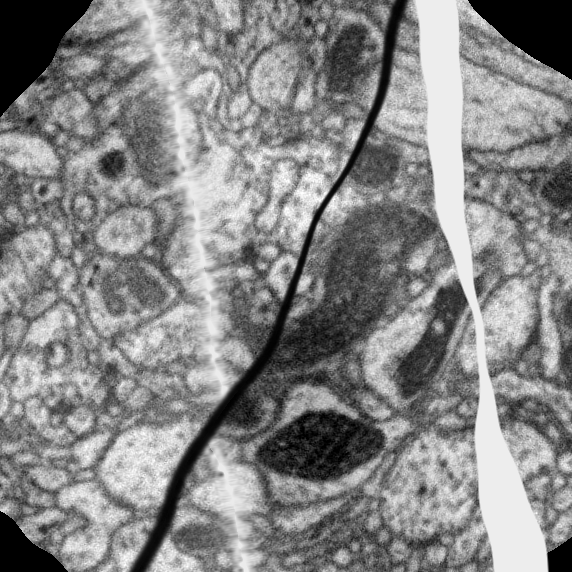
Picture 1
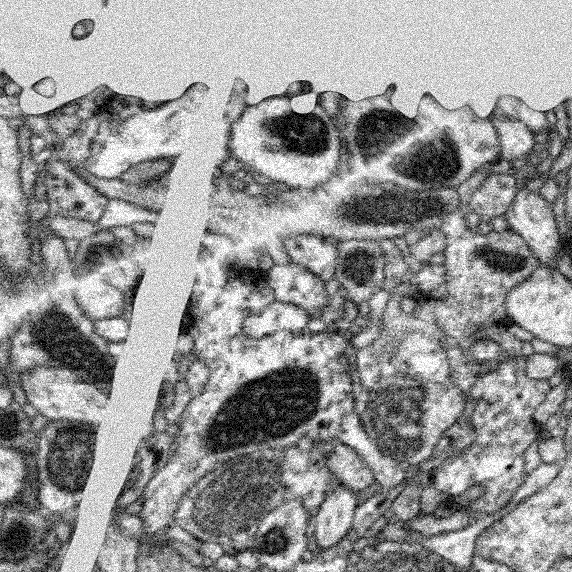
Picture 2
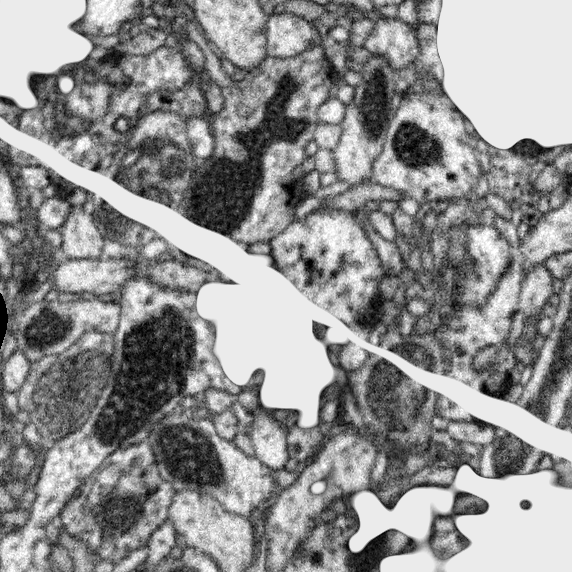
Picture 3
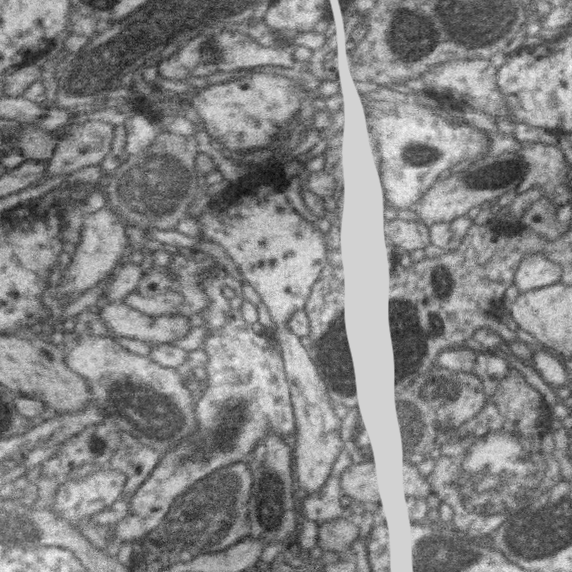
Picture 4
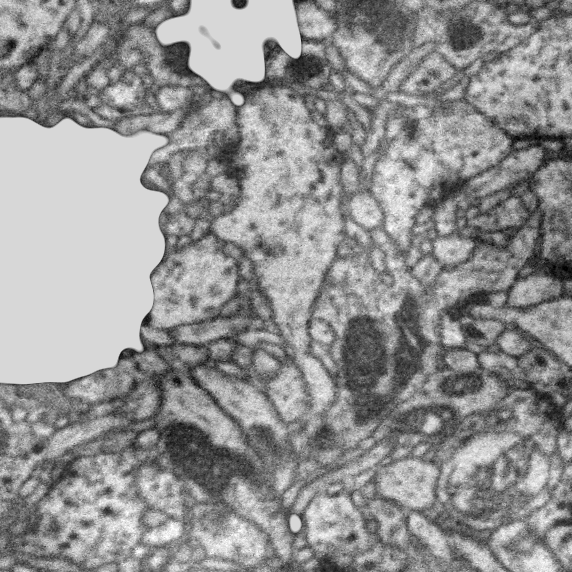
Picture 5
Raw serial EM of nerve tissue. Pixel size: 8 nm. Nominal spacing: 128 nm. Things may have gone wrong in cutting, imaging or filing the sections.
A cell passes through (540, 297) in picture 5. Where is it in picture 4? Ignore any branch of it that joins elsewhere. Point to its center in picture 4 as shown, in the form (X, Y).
(535, 273)

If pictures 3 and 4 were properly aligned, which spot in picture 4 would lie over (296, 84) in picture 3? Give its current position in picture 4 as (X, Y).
(485, 257)

